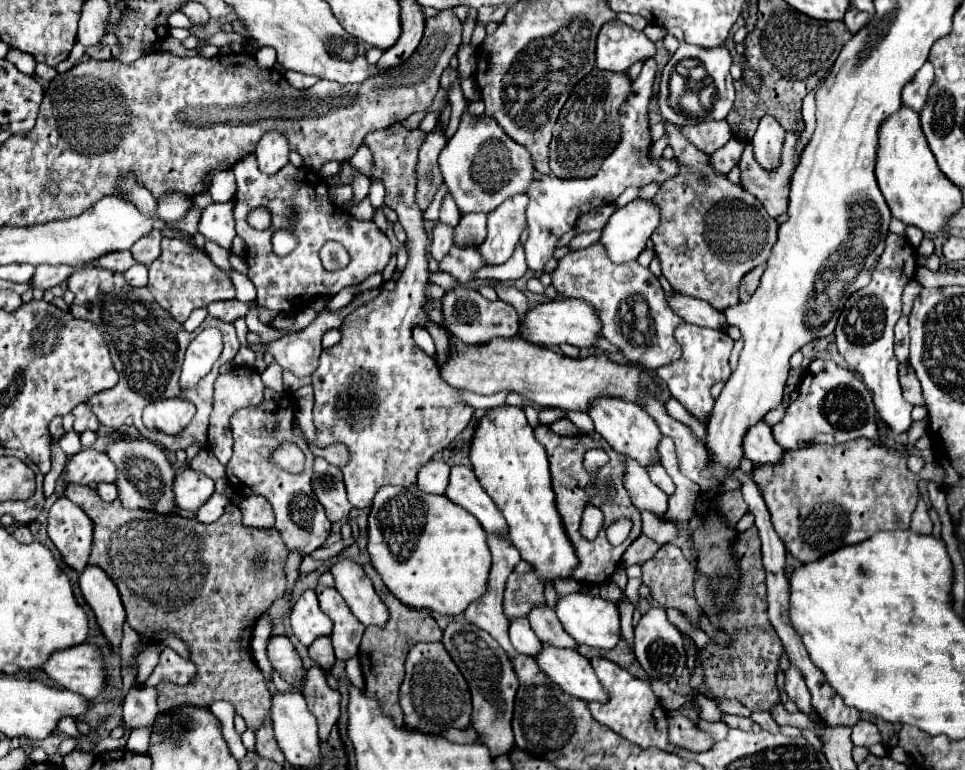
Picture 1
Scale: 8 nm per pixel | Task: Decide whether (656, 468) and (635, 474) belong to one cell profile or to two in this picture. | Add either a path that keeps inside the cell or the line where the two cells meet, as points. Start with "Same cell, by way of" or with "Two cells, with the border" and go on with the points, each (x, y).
Two cells, with the border (646, 468), (647, 473), (651, 478), (651, 481), (655, 483), (655, 485), (658, 485), (668, 496)

